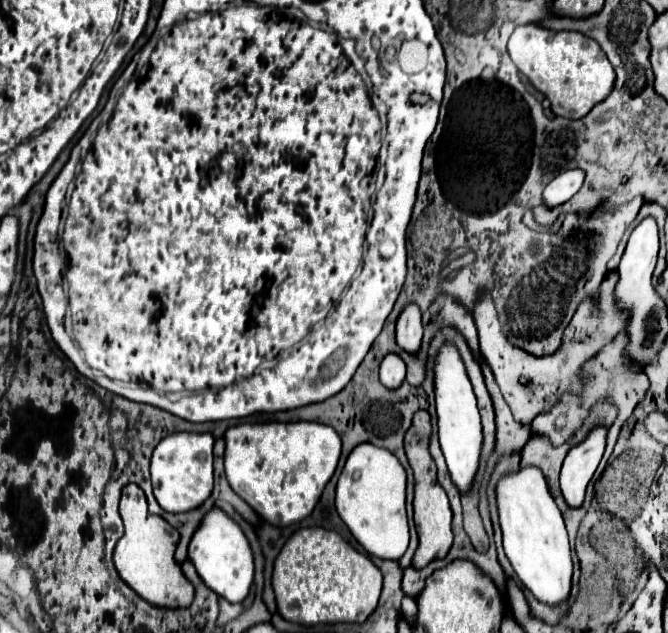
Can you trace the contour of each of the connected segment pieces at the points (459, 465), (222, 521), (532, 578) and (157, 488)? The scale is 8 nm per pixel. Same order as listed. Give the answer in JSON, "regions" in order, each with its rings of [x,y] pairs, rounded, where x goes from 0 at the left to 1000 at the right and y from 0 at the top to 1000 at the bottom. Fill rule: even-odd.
{"regions":[[[[665,545],[653,564],[650,577],[650,611],[653,611],[653,649],[656,649],[656,690],[659,706],[671,731],[671,744],[677,750],[680,766],[692,782],[704,779],[716,735],[719,735],[719,716],[722,716],[722,668],[719,668],[719,649],[713,640],[713,624],[707,618],[704,599],[698,592],[695,573],[686,561],[686,555],[677,545]]],[[[317,801],[305,814],[296,839],[284,855],[281,883],[293,893],[296,908],[320,937],[344,953],[362,953],[368,946],[380,918],[380,877],[362,833],[350,820],[344,820],[338,807]]],[[[787,738],[749,757],[743,769],[746,810],[754,845],[754,870],[775,915],[814,956],[838,956],[856,934],[856,867],[838,804],[817,769],[814,750],[802,738]]],[[[257,684],[237,700],[228,716],[228,769],[240,801],[251,810],[275,810],[299,801],[317,779],[320,744],[320,690],[317,684]]]]}

